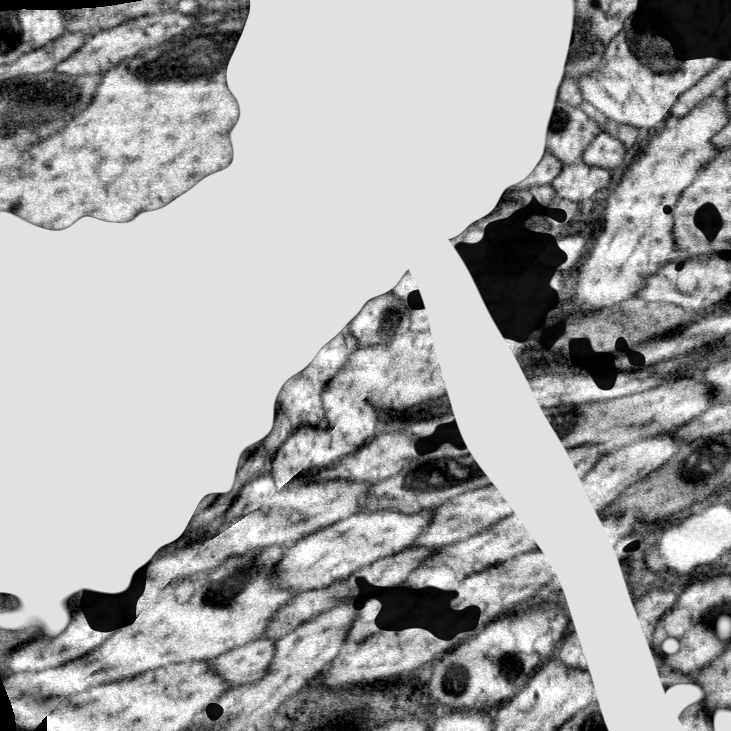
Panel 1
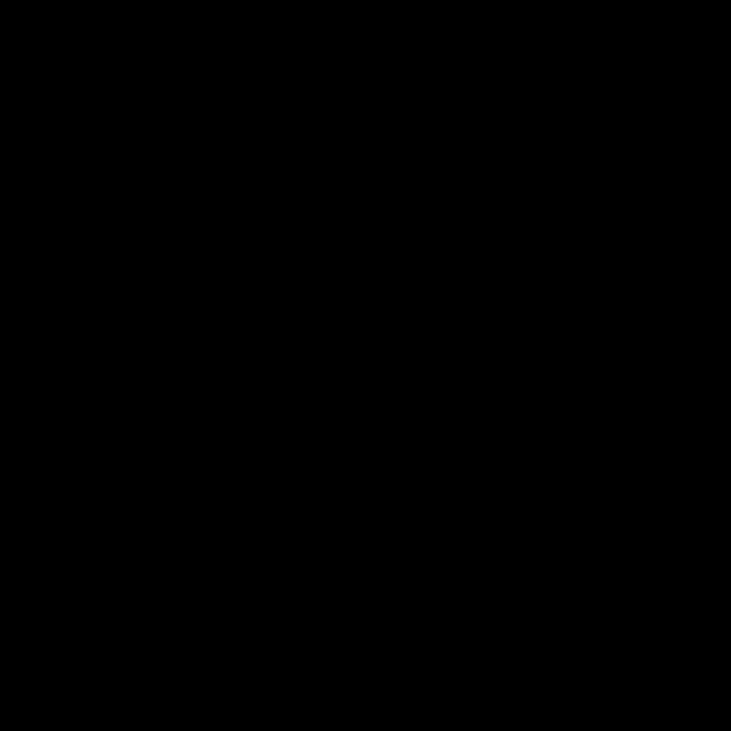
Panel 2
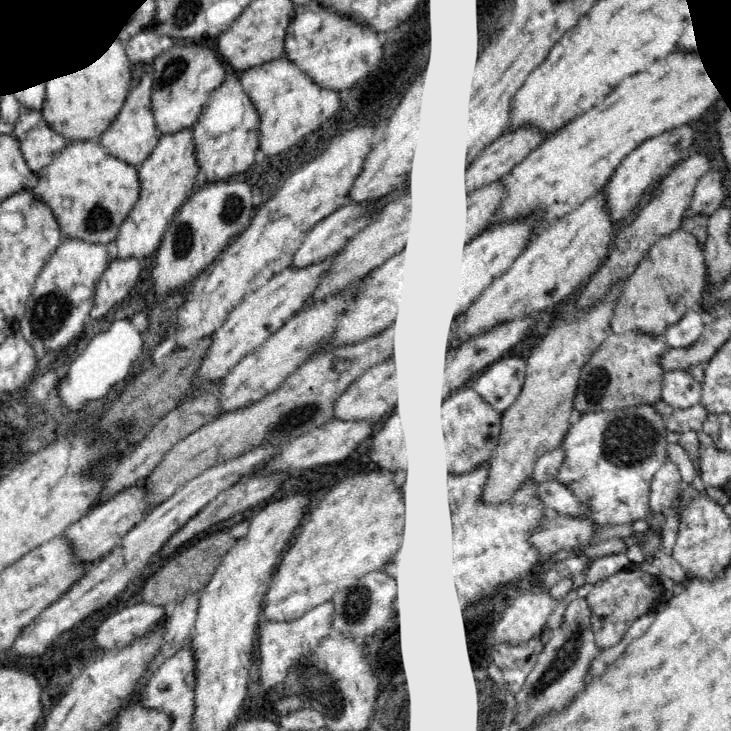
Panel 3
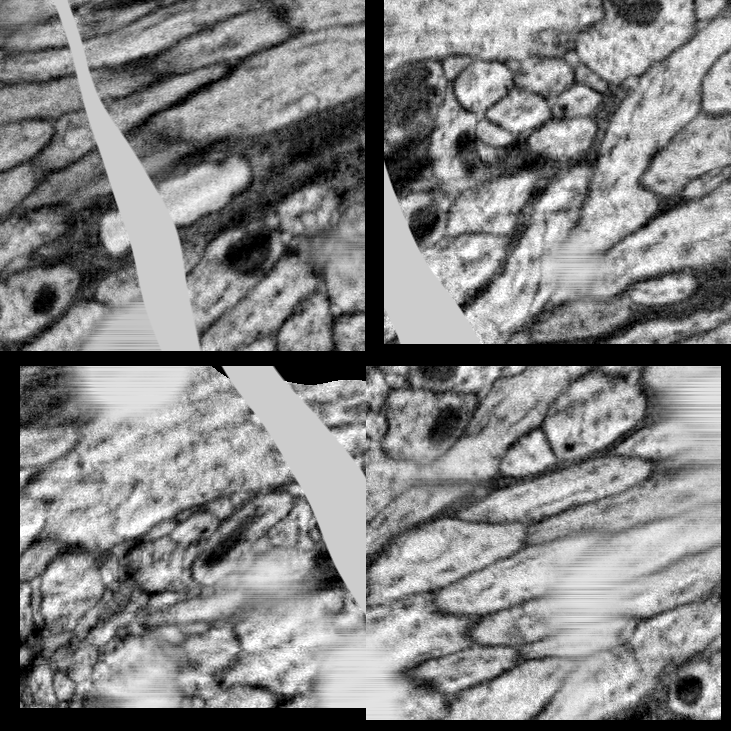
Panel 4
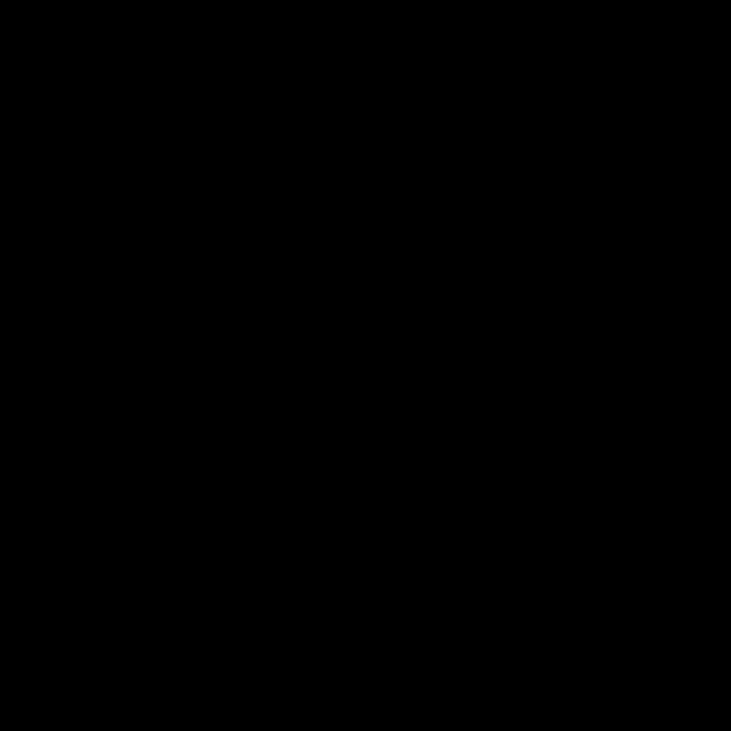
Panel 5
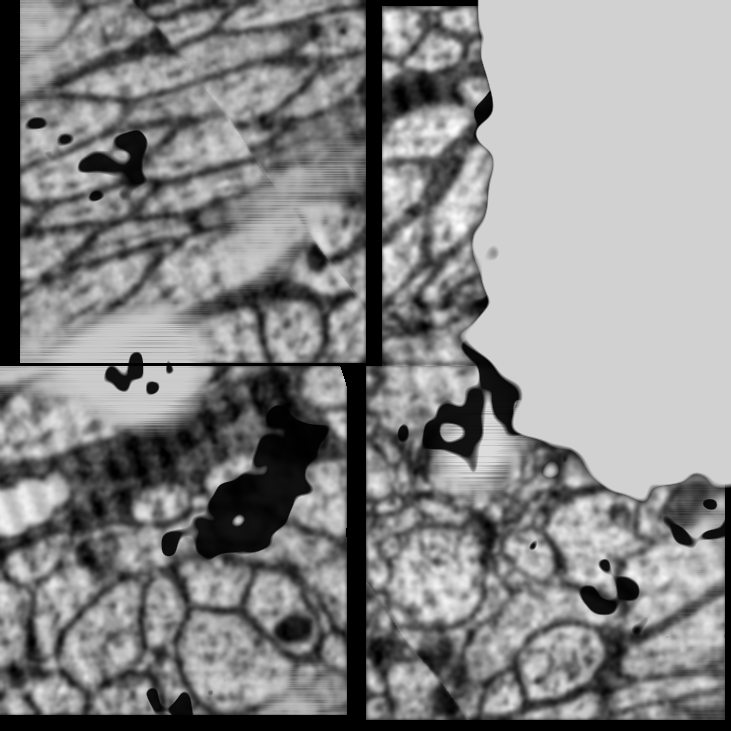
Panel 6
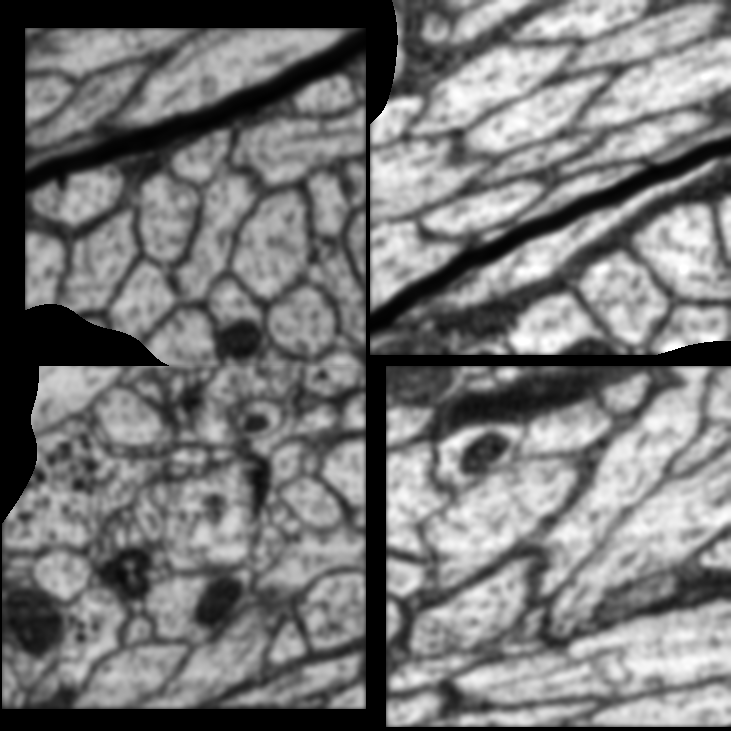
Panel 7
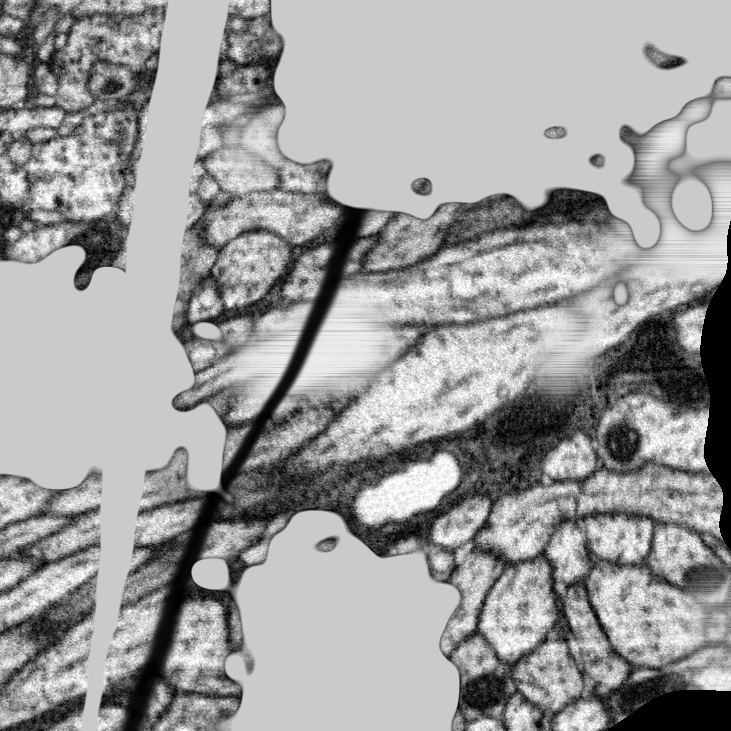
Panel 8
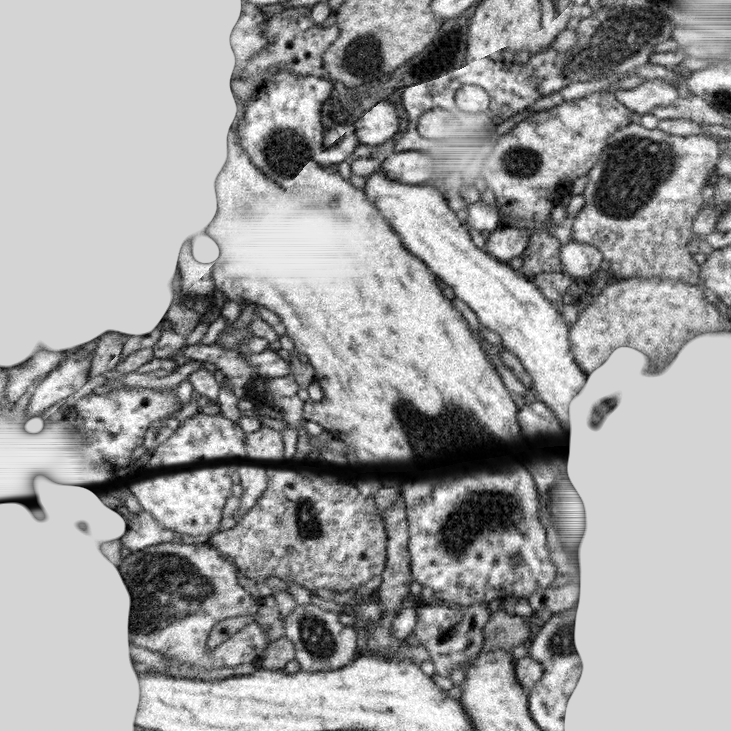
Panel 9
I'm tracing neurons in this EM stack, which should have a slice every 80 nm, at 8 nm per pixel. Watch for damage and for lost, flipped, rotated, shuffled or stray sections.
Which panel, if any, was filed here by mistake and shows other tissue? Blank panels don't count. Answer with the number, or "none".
9

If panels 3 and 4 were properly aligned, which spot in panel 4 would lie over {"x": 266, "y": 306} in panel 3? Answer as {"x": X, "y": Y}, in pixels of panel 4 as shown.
{"x": 681, "y": 580}

